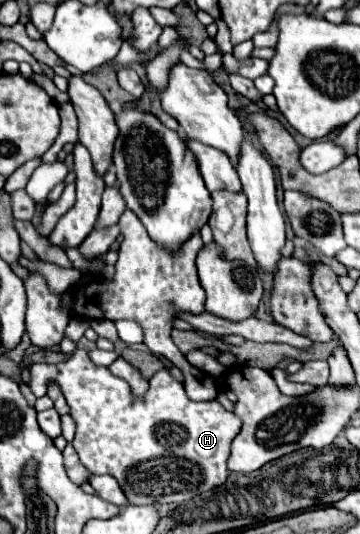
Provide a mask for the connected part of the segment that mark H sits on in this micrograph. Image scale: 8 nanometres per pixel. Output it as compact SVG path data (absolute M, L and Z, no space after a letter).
M76 349L70 359L56 365L32 365L30 389L40 398L46 395L49 383L56 383L70 405L70 415L76 421L76 437L72 441L82 465L94 475L112 475L132 505L148 503L184 503L214 487L224 485L228 479L226 461L230 457L230 445L240 433L240 417L226 411L216 399L192 401L188 399L184 385L178 383L168 369L160 369L152 379L142 401L138 401L128 383L114 377L108 367L94 365L88 351Z

